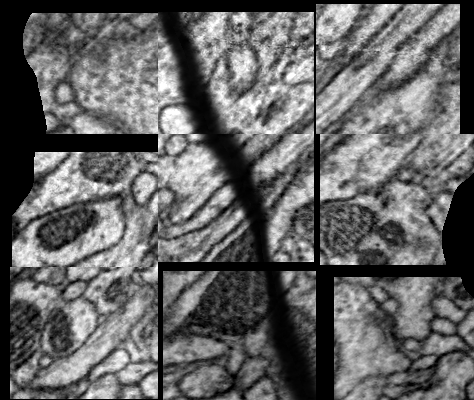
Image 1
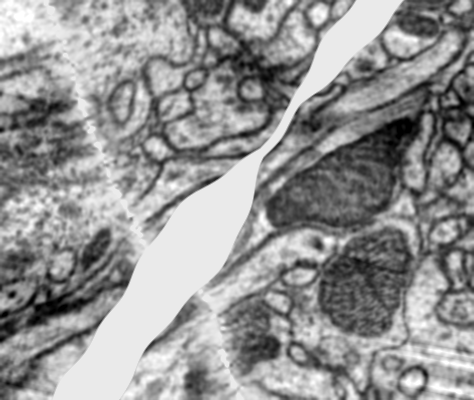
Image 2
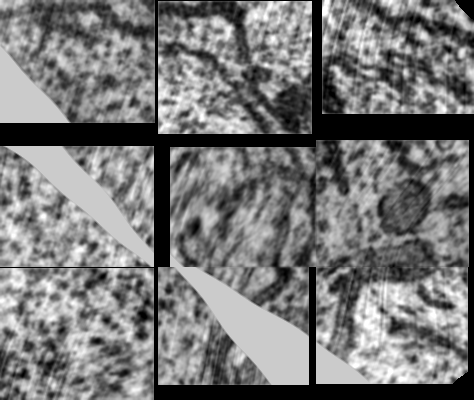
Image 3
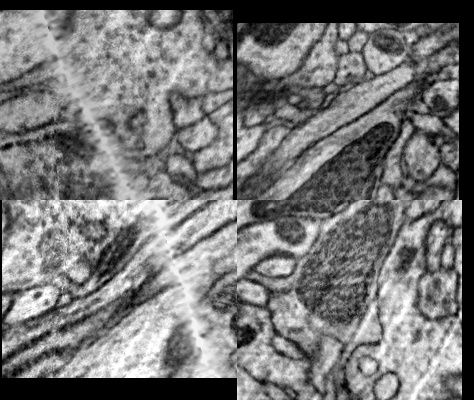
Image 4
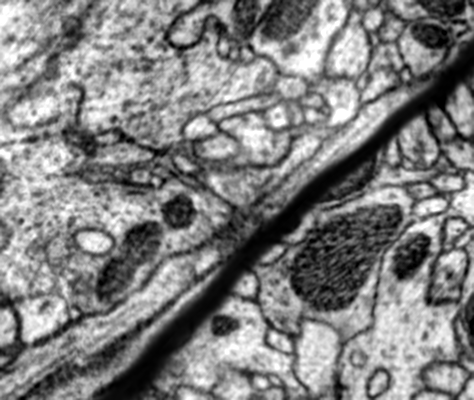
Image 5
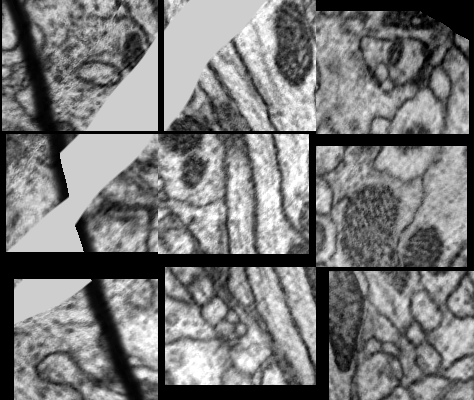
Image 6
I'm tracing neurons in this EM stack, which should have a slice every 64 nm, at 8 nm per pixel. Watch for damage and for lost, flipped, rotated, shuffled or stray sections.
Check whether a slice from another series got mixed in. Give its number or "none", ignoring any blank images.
3

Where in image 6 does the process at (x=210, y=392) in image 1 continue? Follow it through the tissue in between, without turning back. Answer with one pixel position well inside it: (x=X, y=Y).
(x=376, y=378)

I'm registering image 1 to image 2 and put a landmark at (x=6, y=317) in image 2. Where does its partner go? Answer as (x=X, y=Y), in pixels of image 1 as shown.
(x=354, y=26)

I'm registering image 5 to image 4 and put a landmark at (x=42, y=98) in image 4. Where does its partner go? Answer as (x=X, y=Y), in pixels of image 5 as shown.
(x=48, y=92)

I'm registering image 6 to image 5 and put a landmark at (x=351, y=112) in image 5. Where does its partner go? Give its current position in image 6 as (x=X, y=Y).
(x=265, y=342)

